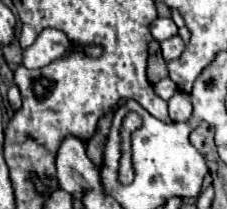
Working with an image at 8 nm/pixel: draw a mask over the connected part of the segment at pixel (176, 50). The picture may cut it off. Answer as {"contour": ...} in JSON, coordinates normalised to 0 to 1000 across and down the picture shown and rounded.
{"contour":[[[762,172],[762,182],[736,182],[736,191],[709,201],[709,258],[718,258],[718,278],[736,297],[789,278],[797,249],[806,249],[806,230],[815,230],[815,211],[806,211],[806,191],[789,172]]]}

